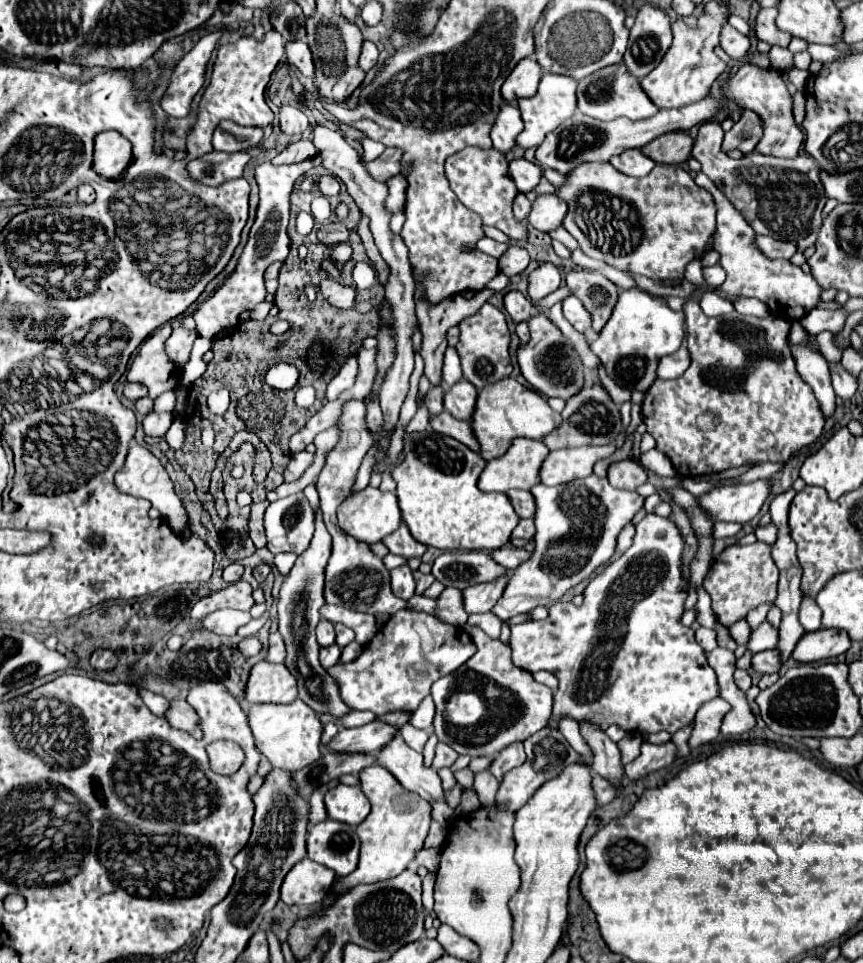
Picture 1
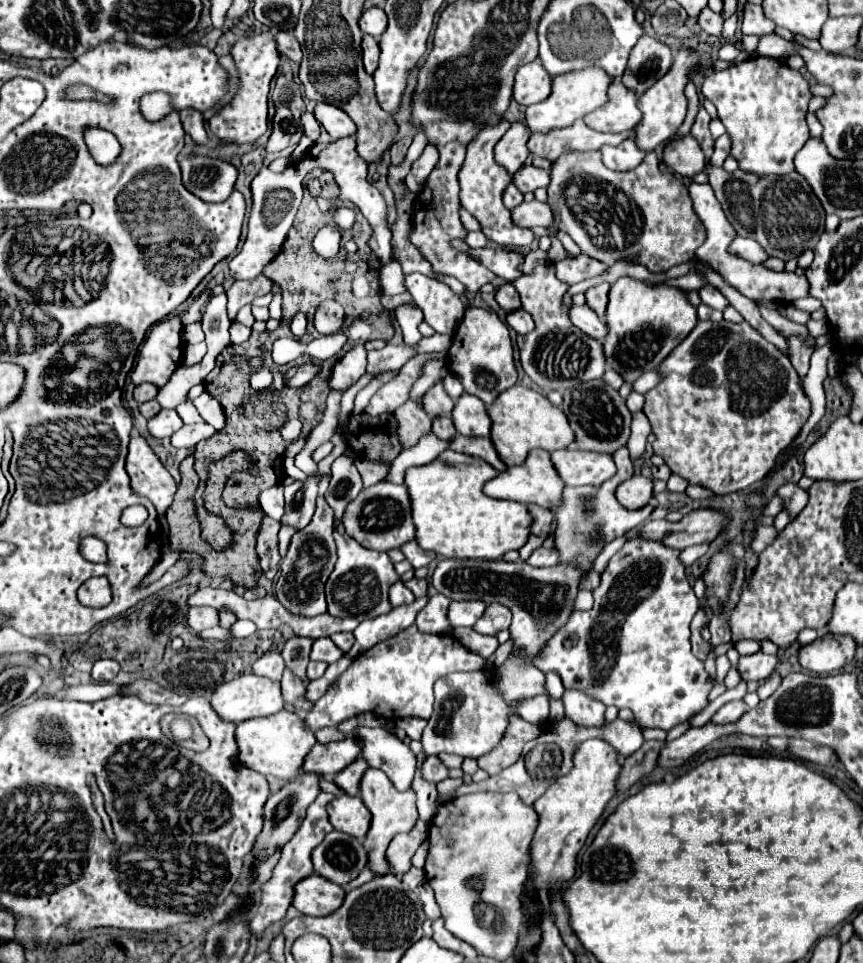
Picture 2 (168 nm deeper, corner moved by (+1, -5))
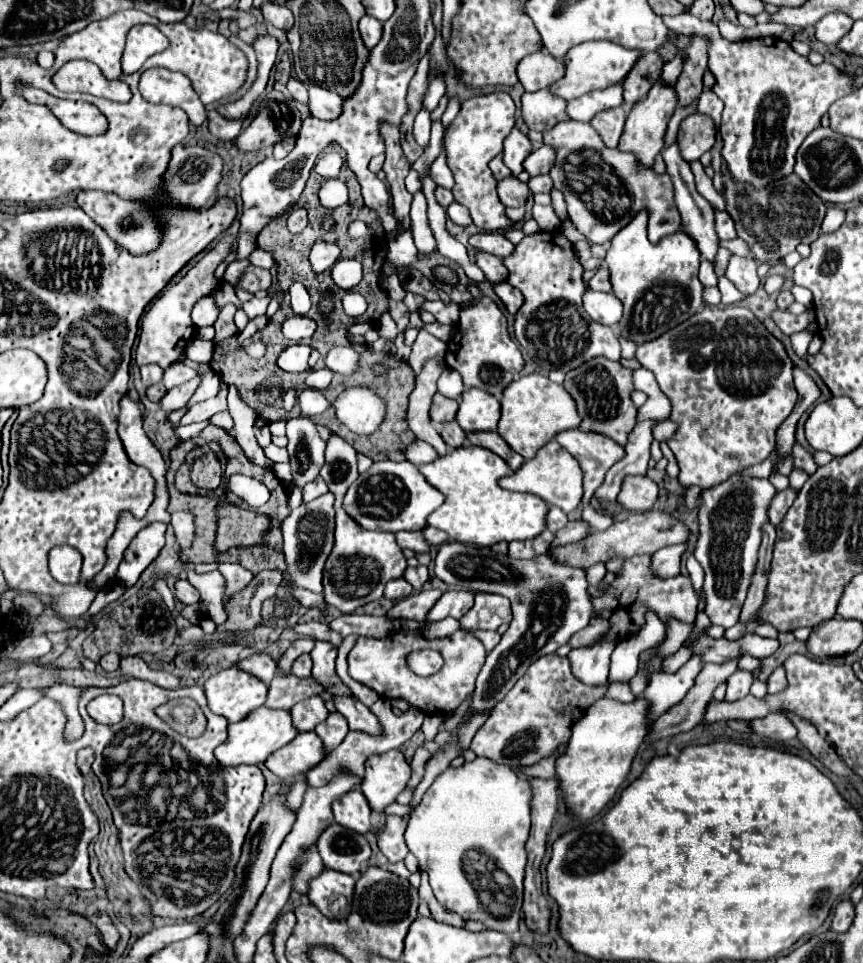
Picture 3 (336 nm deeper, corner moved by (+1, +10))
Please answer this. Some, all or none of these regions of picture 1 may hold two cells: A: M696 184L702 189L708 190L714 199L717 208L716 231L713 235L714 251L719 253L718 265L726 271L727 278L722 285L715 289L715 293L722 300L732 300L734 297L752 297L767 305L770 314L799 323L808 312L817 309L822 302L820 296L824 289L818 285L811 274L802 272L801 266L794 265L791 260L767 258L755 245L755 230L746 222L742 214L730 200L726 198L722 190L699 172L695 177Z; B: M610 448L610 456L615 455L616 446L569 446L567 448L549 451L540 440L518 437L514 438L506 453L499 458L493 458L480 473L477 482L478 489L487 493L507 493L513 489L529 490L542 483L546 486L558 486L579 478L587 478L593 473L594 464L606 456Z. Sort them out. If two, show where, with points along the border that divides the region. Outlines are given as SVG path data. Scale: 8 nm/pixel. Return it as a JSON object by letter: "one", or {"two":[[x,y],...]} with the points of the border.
{"A":"one","B":{"two":[[549,451],[538,470],[539,482]]}}

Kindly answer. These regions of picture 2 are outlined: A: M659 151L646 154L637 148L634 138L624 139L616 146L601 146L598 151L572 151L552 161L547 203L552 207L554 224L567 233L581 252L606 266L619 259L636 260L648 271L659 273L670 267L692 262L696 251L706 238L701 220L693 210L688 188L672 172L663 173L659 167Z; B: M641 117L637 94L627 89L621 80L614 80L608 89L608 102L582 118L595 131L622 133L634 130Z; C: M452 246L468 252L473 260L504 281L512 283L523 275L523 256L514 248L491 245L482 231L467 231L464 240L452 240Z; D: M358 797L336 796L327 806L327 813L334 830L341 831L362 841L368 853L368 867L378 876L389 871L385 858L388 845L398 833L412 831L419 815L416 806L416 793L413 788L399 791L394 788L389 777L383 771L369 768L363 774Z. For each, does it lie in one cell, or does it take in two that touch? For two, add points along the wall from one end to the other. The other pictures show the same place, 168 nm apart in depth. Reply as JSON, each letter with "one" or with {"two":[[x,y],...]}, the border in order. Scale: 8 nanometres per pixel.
{"A":{"two":[[600,150],[602,162],[608,168],[618,171],[634,168],[646,154]]},"B":"one","C":{"two":[[463,242],[476,248],[490,245]]},"D":{"two":[[360,796],[359,798],[371,816],[368,830],[362,841]]}}

